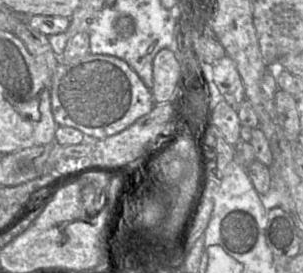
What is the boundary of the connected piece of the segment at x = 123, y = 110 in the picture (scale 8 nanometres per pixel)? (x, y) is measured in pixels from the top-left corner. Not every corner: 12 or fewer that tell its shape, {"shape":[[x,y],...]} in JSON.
{"shape":[[87,54],[51,81],[58,126],[90,140],[154,108],[123,60]]}

